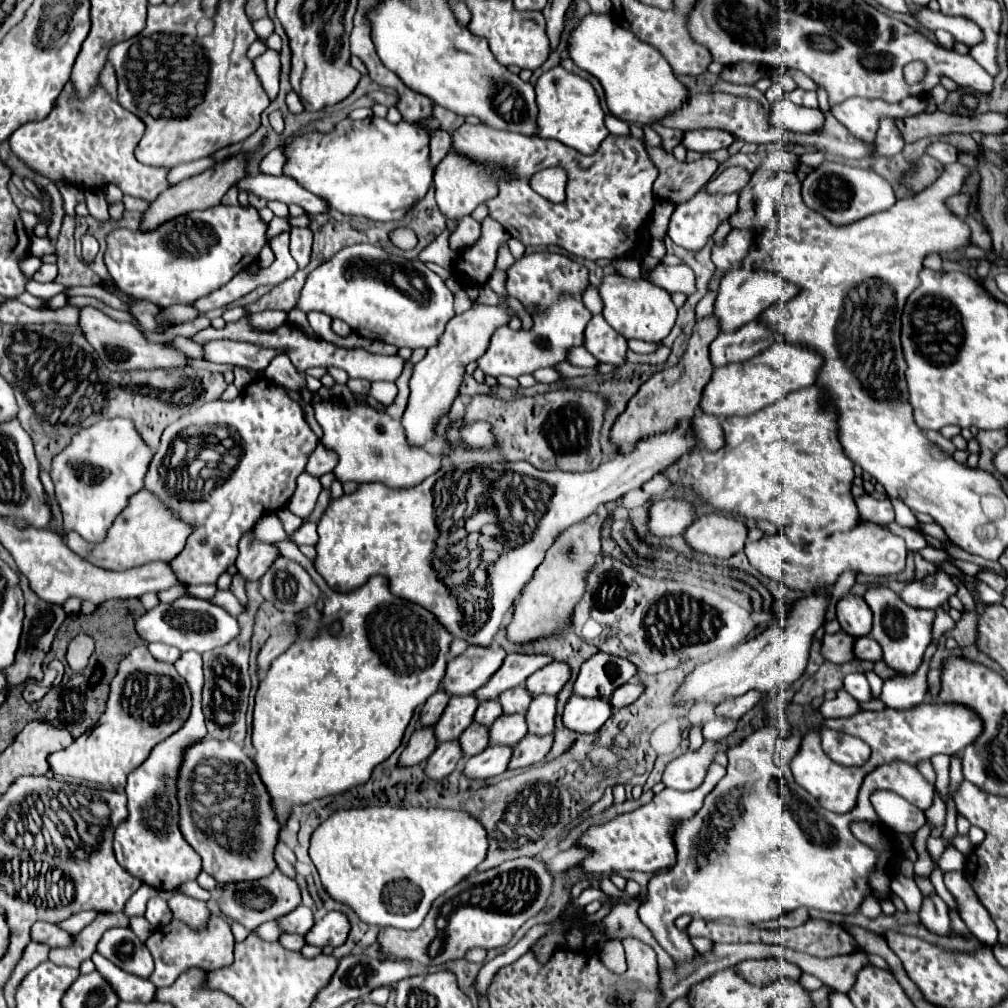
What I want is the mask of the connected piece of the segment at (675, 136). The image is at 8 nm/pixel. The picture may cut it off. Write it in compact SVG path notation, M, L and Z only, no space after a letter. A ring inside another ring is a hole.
M652 125L652 127L660 133L660 137L662 137L662 147L664 147L666 151L672 151L676 145L682 143L684 131L680 131L680 129L666 129L666 127L662 127L662 125Z

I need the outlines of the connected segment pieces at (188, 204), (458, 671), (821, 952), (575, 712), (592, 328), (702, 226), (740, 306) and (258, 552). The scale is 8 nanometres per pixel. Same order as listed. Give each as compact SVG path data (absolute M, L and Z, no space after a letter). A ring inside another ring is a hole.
M238 153L238 155L228 157L224 161L218 161L214 167L206 169L204 173L200 173L196 177L190 177L190 179L166 189L164 193L160 193L160 197L156 201L152 201L150 209L144 213L140 227L142 229L156 229L160 223L164 223L164 221L168 221L172 217L178 217L178 215L184 215L184 213L196 211L196 209L216 207L216 205L220 205L226 191L232 185L236 185L242 177L246 177L246 155L244 153Z
M470 645L462 655L448 663L442 685L450 695L472 695L500 669L504 657L506 651L502 647Z
M808 919L796 929L796 947L816 957L850 955L860 951L860 945L846 929L822 919Z
M572 697L564 709L564 725L576 733L596 733L614 713L608 699Z
M594 315L586 327L586 343L584 347L600 361L622 365L626 361L626 339L616 333L602 315Z
M698 191L692 199L680 203L674 213L672 213L672 219L670 219L670 229L668 229L668 237L688 249L688 251L700 251L708 239L716 233L716 229L720 227L720 223L724 223L726 219L730 219L730 215L736 211L736 205L738 205L738 195L712 195L708 191Z
M736 269L736 271L730 271L720 283L718 299L716 299L716 305L714 305L714 315L720 319L722 331L734 331L738 327L754 321L756 317L760 317L760 313L764 309L768 309L770 305L790 301L798 293L800 293L800 287L792 281L782 279L778 273Z
M248 531L240 539L240 555L236 559L236 567L242 577L252 581L260 579L276 561L276 557L280 557L280 551L274 543L256 541L254 531Z

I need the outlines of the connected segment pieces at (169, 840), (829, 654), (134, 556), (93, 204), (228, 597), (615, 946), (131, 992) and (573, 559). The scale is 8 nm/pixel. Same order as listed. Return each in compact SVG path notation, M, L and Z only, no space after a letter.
M186 651L174 663L180 677L190 687L192 693L192 711L186 723L168 739L158 743L150 757L128 775L126 797L128 797L128 817L118 825L114 833L114 855L116 861L134 877L142 879L146 885L162 891L174 891L180 883L188 879L196 879L202 871L200 855L184 841L180 833L180 807L178 807L178 773L184 759L184 749L192 747L192 743L200 743L206 737L206 725L202 715L202 687L204 687L204 673L202 673L202 657L194 651Z
M838 631L834 635L824 635L822 639L822 657L830 663L836 663L836 665L842 665L842 663L848 663L852 661L852 643L854 643L854 637L850 637L848 633L844 631Z
M144 489L134 497L130 497L128 507L118 515L118 519L108 531L108 537L102 543L86 543L78 533L68 531L66 545L76 555L80 555L82 559L90 561L96 567L110 571L124 571L150 561L172 561L172 557L176 557L184 549L186 539L190 537L192 531L194 527L190 523L186 523L178 513L166 507L156 495Z
M84 191L84 195L86 195L86 205L88 205L88 211L90 211L92 217L96 217L100 221L110 219L108 203L106 203L104 193L100 193L100 191Z
M218 591L218 593L214 595L212 603L224 607L224 609L226 609L230 615L234 615L234 617L238 617L238 615L244 611L244 605L242 605L230 591Z
M620 940L609 941L599 952L600 959L607 966L613 966L617 973L627 970L627 963L624 956L624 948Z
M94 953L92 955L92 961L94 961L96 969L102 973L102 977L120 995L122 1001L142 1001L142 1003L150 1003L152 997L156 997L156 987L148 979L140 979L140 977L134 977L130 973L124 973L120 969L116 969L116 965L112 965L100 953Z
M576 523L560 537L556 543L550 547L546 553L546 559L542 565L536 569L532 581L526 585L522 599L518 601L514 609L514 619L508 625L508 639L514 643L524 643L532 641L538 637L552 635L556 631L562 631L576 607L576 603L584 595L584 573L590 571L600 555L600 527L602 523L588 525L588 523Z

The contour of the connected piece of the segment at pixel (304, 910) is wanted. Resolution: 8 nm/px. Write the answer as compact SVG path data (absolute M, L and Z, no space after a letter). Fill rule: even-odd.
M300 905L296 911L284 915L278 923L286 933L302 933L302 935L306 935L308 929L312 929L312 925L314 925L314 913L312 913L312 909Z

